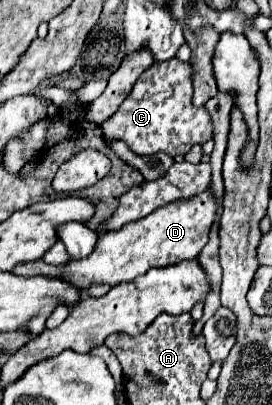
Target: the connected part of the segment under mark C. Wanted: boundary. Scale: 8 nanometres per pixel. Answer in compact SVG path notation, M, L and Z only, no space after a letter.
M178 58L154 62L134 84L130 96L120 108L102 122L106 140L124 140L132 152L150 156L166 152L170 156L186 154L194 144L204 144L212 138L210 112L192 104L192 66Z

